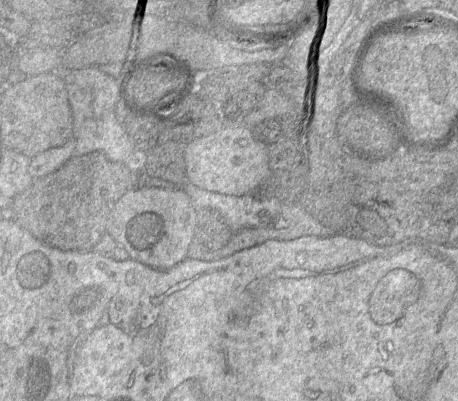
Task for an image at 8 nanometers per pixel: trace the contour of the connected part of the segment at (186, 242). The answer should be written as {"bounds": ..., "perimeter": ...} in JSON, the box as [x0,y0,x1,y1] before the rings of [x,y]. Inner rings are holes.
{"bounds":[107,187,197,270],"perimeter":[[[144,187],[131,189],[115,204],[107,220],[107,233],[123,247],[131,259],[157,270],[168,270],[187,258],[197,227],[197,211],[182,188]]]}

